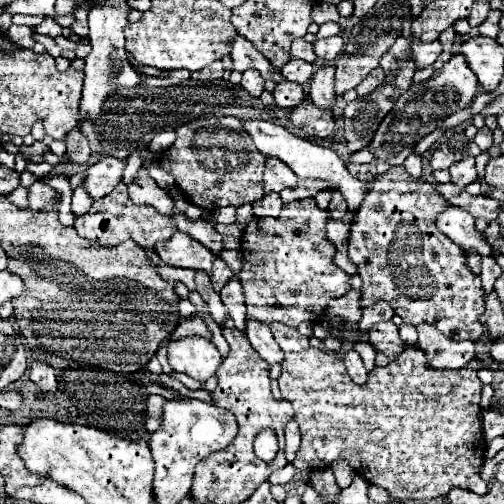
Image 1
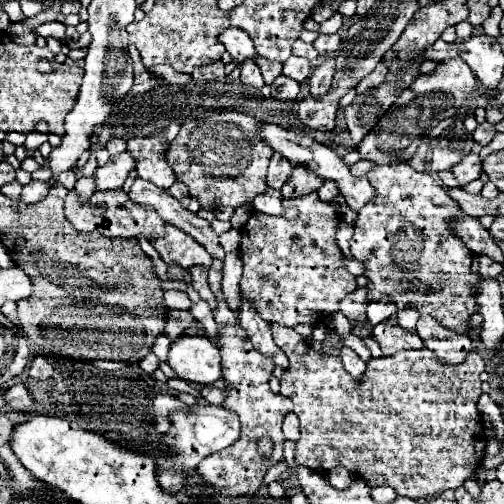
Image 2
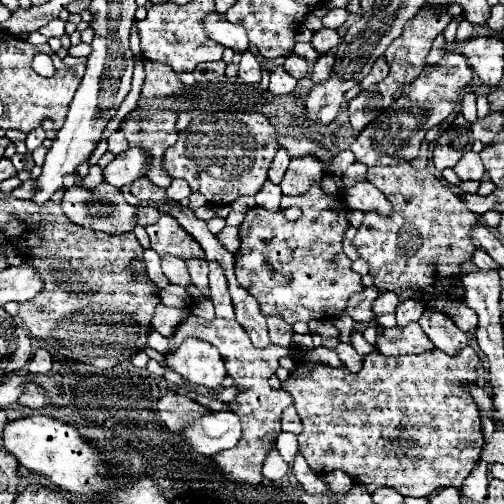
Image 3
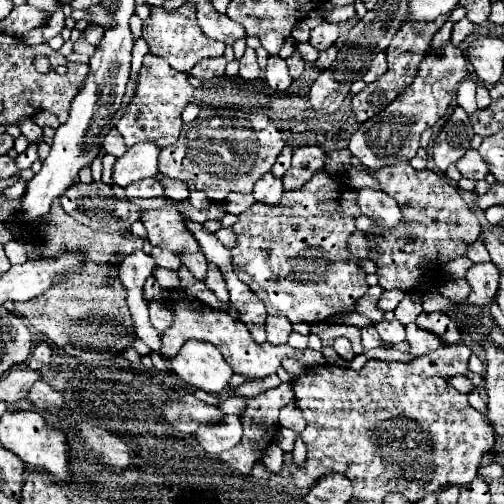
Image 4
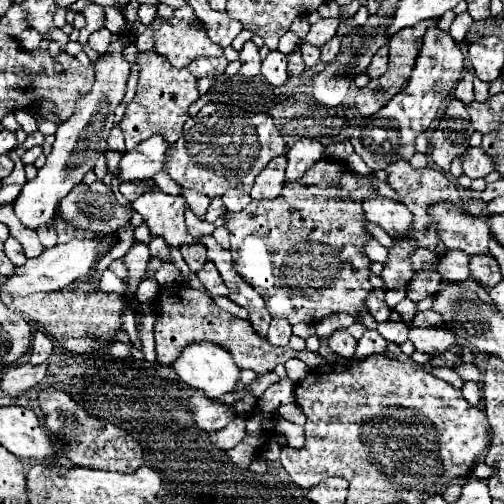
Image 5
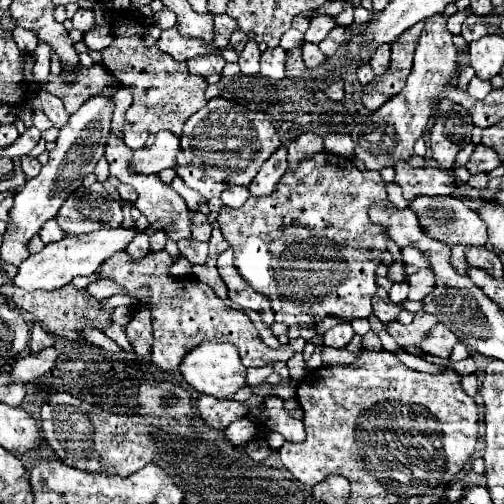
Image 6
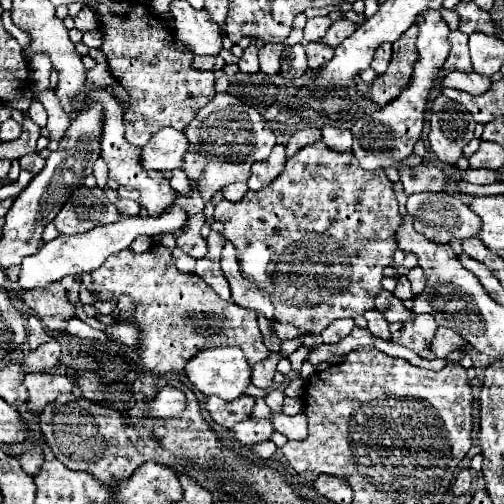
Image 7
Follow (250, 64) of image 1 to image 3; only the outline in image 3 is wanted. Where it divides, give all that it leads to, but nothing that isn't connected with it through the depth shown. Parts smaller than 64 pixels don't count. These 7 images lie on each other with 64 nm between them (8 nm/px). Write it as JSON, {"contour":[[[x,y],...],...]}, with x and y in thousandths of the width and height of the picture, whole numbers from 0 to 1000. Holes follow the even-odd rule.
{"contour":[[[413,28],[405,40],[405,60],[429,83],[464,103],[488,103],[496,95],[492,71],[476,48],[460,48],[448,40],[444,28]]]}

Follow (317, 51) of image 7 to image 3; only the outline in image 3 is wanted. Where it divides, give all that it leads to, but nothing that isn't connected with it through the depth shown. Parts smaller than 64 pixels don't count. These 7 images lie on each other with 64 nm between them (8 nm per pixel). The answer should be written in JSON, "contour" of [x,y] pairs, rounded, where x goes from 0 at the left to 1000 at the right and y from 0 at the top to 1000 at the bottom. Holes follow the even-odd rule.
{"contour":[[[587,83],[583,91],[583,107],[611,119],[611,123],[627,123],[631,119],[631,103],[619,95],[619,87],[599,87],[599,83]]]}

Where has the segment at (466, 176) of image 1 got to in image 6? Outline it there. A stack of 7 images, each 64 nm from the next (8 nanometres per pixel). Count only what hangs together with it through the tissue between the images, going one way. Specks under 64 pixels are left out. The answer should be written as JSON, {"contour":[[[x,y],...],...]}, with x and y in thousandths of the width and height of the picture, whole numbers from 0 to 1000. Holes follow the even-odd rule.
{"contour":[[[960,286],[940,290],[940,302],[937,302],[933,317],[925,321],[925,333],[929,333],[929,341],[933,341],[937,349],[940,349],[940,345],[952,345],[952,341],[968,345],[968,341],[980,337],[984,329],[992,329],[988,306],[984,306],[976,294],[960,290]]]}

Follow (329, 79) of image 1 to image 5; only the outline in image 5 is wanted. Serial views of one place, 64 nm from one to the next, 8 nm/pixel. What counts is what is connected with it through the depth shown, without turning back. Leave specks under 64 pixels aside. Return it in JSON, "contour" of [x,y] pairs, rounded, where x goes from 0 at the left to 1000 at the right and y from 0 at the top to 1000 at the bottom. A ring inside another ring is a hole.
{"contour":[[[663,71],[643,95],[639,95],[639,107],[635,107],[635,123],[643,123],[643,127],[651,127],[651,123],[659,123],[663,119],[663,111],[675,103],[675,75],[671,71]]]}

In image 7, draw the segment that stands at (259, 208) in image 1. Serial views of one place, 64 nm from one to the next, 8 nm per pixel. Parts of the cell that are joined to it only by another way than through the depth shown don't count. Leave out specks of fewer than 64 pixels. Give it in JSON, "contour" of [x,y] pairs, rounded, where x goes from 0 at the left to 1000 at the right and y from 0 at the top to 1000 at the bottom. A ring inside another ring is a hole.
{"contour":[[[548,290],[528,317],[500,325],[500,349],[492,357],[492,373],[496,377],[532,373],[532,365],[540,365],[540,357],[563,337],[563,325],[567,325],[567,298],[563,290]]]}

